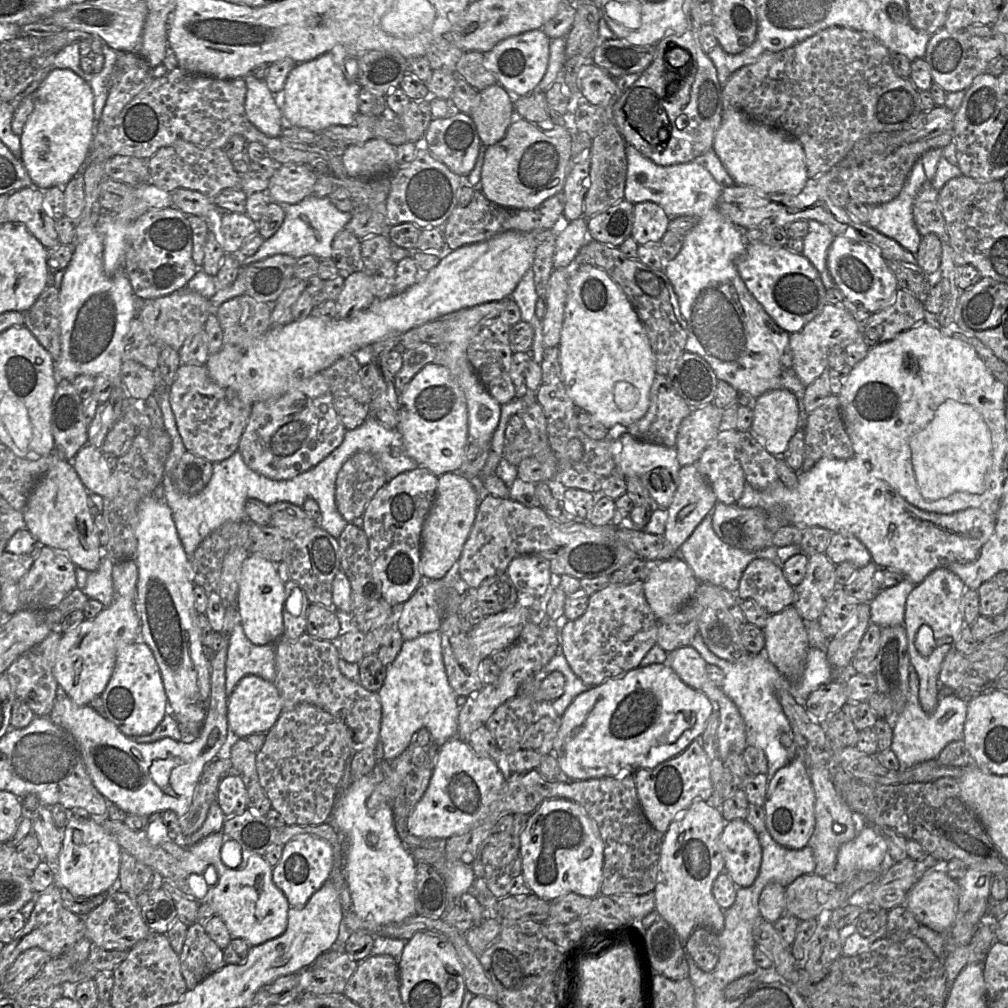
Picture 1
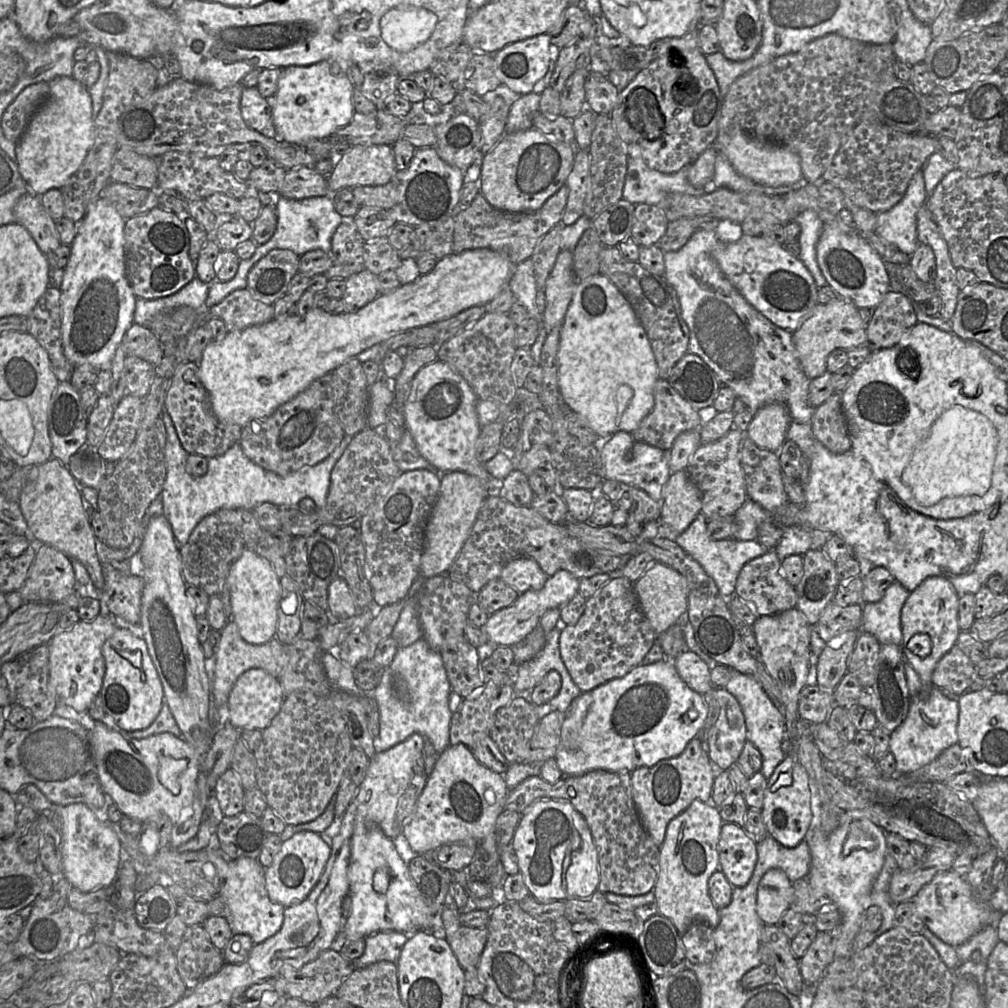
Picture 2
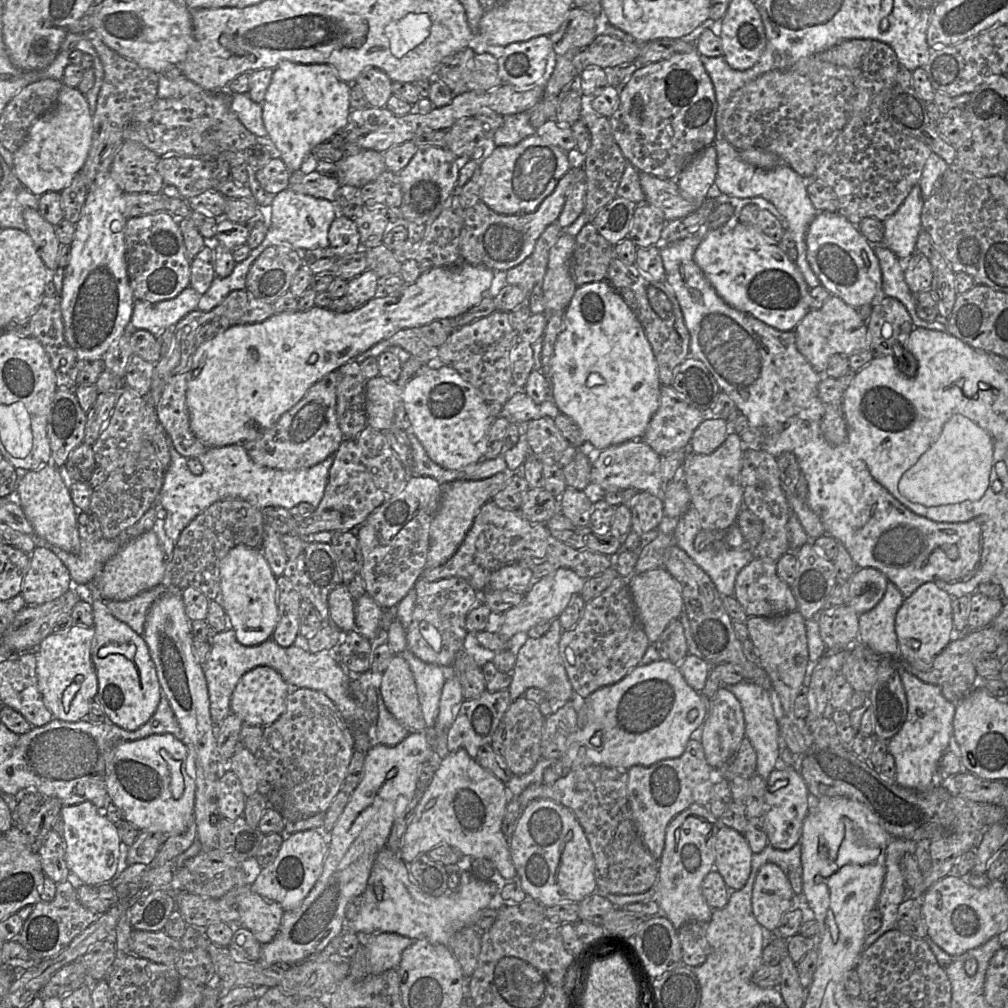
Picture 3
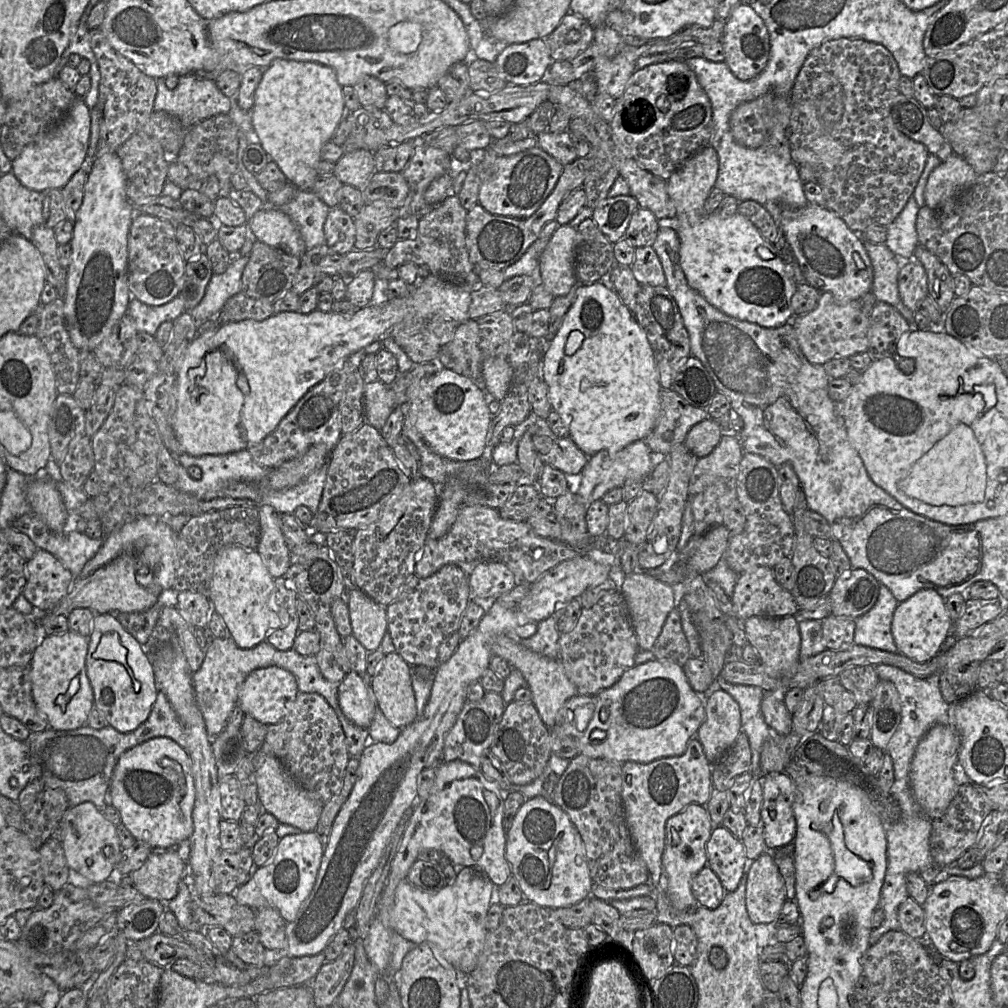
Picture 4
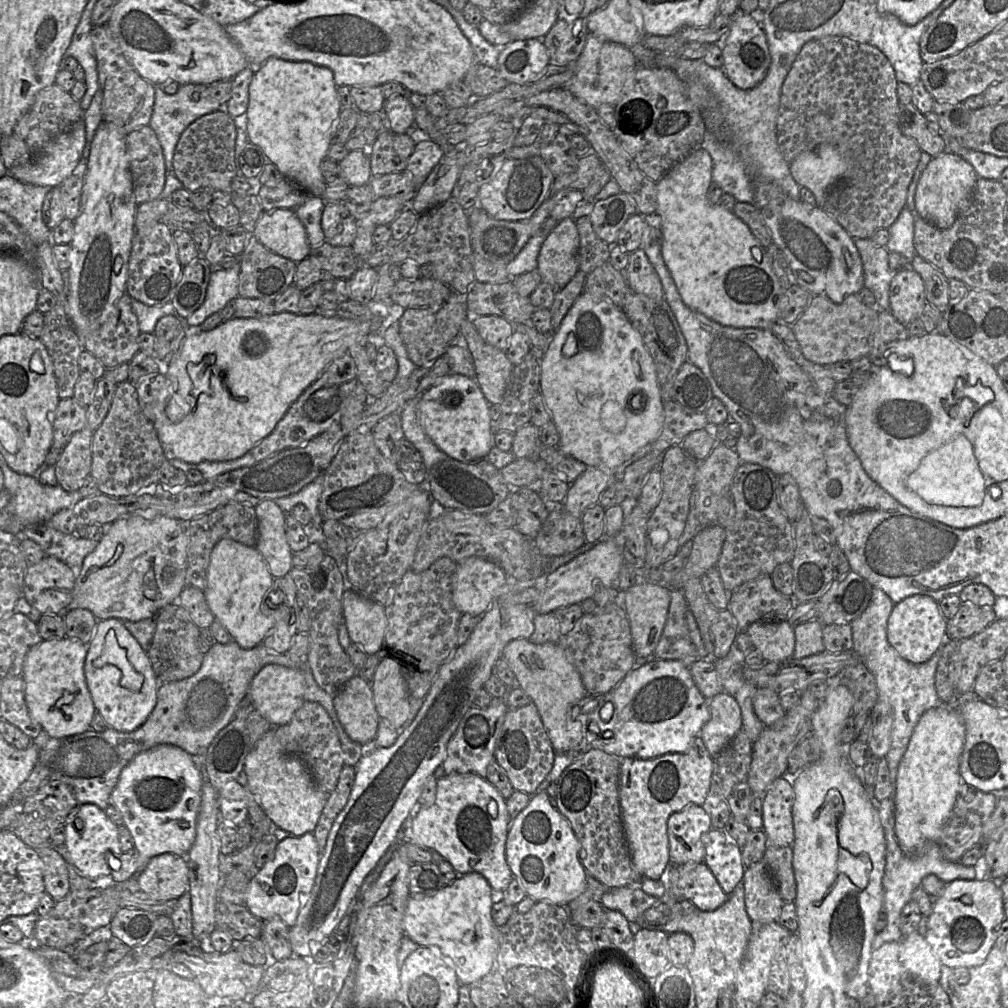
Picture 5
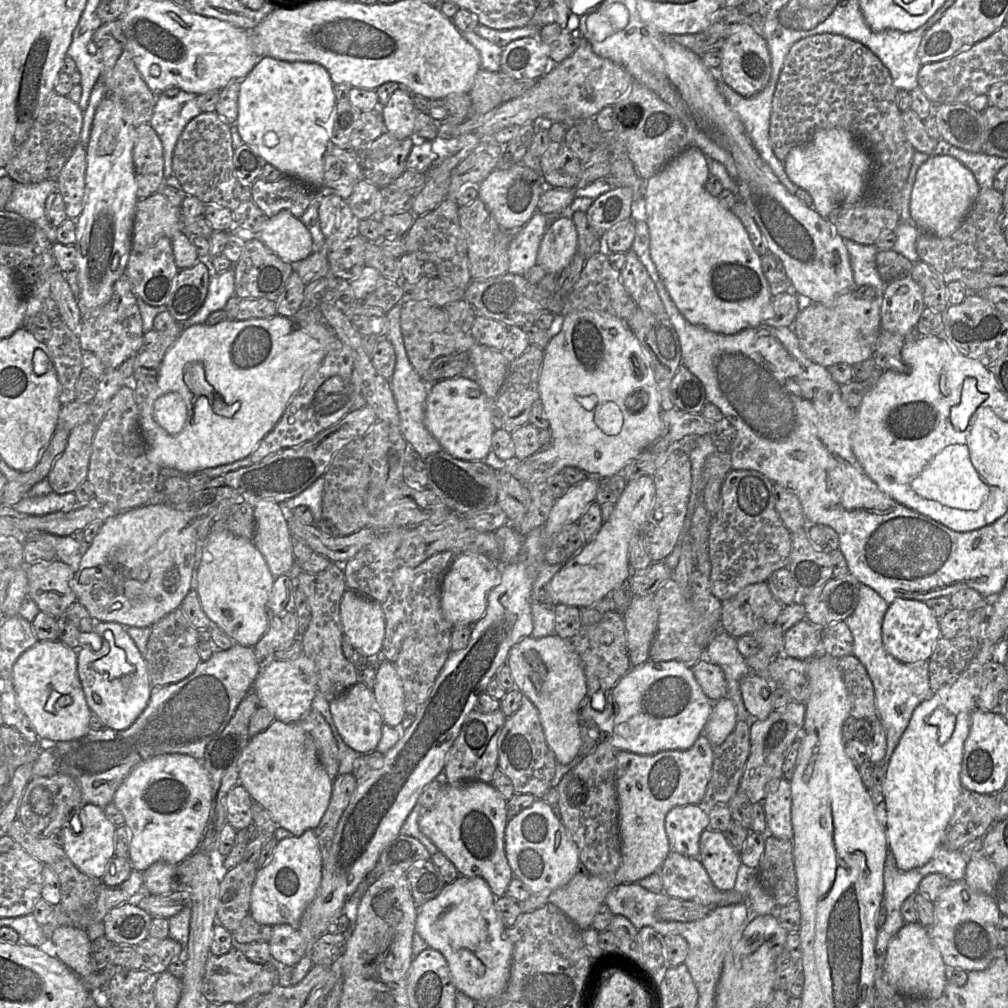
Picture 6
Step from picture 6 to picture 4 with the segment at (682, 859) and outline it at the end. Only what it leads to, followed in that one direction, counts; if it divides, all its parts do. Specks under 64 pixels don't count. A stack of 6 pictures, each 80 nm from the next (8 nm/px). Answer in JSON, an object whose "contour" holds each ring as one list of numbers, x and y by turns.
{"contour":[[707,865,693,878,691,890,700,906,717,909,724,900,726,892,720,879]]}

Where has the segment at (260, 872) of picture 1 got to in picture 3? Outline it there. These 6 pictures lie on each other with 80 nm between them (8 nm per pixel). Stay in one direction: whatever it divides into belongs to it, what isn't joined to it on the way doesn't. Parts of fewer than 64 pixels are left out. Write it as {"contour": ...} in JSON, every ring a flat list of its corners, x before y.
{"contour":[[250,886,237,887,237,891,240,925,250,930,262,945,271,942,285,911,277,902,253,892]]}

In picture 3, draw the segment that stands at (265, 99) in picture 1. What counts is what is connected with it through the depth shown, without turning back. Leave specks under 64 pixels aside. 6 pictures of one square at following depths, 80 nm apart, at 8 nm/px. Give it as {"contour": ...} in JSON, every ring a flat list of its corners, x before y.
{"contour":[[223,90,221,93,226,95,231,109,250,132,257,137,268,137,262,117,262,104,254,102,247,93,232,94,227,90]]}

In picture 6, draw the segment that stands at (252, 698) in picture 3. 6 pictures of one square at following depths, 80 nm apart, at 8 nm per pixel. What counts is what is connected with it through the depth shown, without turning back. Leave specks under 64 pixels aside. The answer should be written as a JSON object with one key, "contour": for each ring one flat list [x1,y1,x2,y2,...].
{"contour":[[303,653,291,660,271,660,257,676,252,690,259,698,259,705,267,708,274,720,297,723,311,711,312,700,317,692,317,673,314,662]]}

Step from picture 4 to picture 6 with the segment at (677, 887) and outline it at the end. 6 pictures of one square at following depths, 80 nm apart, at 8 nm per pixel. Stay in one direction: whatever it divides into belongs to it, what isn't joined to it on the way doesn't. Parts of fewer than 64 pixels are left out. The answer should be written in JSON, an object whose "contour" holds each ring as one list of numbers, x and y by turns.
{"contour":[[689,804,671,809,665,818,665,830,671,851,699,858,700,836,709,828,709,815,703,804]]}

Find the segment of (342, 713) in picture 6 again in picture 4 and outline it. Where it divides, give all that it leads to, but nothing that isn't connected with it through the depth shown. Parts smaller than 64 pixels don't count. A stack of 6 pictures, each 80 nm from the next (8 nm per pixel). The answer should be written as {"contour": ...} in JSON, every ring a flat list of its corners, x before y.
{"contour":[[351,671,339,684,338,703,348,720,356,726,369,728,376,711,376,703,367,691,364,676]]}

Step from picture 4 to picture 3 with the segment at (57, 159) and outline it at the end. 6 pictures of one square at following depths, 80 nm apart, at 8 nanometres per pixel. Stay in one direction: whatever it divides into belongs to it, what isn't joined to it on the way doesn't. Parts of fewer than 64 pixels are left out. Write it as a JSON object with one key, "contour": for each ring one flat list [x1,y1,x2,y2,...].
{"contour":[[63,85,55,107,39,117,28,130,21,146,13,153,13,171,23,186,36,196,50,191,61,192,82,169,88,157,93,137,93,119,84,94,77,88]]}

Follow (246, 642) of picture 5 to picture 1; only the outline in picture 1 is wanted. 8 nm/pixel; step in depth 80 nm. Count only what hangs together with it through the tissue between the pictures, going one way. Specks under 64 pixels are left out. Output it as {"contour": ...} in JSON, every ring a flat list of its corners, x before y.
{"contour":[[253,553,242,564,236,608,247,638,255,645,275,644,283,634,285,583,278,575,277,564]]}

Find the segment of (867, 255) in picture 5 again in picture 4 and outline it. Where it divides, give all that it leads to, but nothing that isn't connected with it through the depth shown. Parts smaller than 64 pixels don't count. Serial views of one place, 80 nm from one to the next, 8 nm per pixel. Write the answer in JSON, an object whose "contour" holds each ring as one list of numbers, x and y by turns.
{"contour":[[863,239,865,250,873,268,871,291,878,301,886,302,896,308,909,323,911,331,918,330,914,312,902,302,898,290,900,259,884,244,875,244]]}

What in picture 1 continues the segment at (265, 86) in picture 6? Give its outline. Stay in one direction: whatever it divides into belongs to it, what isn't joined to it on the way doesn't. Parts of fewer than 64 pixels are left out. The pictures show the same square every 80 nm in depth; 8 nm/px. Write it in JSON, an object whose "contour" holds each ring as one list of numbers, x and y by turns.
{"contour":[[332,50,314,60,303,62,303,63,297,63,297,65,290,72,283,89,283,106,281,111,282,111,282,116,284,119,284,126,307,128,316,133,321,133,324,129,326,129,329,126,337,126,337,125,348,126,353,122,355,116,359,113,358,95,361,89,362,89,361,85,359,85,356,82,350,82,347,79,345,61,343,61,341,64,336,62,336,56,332,52]]}

